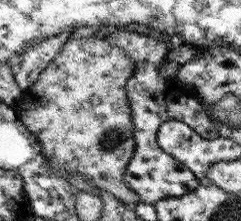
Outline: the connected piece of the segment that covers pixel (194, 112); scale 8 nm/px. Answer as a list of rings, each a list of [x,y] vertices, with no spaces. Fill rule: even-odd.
[[[127,27],[118,30],[109,28],[104,32],[106,36],[103,39],[124,49],[136,63],[136,71],[126,83],[136,144],[133,157],[124,173],[125,184],[146,204],[154,204],[169,197],[181,197],[195,191],[199,185],[195,174],[184,163],[169,155],[164,148],[159,147],[158,131],[163,123],[175,119],[188,125],[203,139],[217,139],[220,137],[217,125],[205,113],[199,98],[177,77],[166,79],[160,74],[162,61],[167,60],[169,49],[158,34],[150,32],[150,36],[145,36],[142,32],[133,32],[132,28]]]

